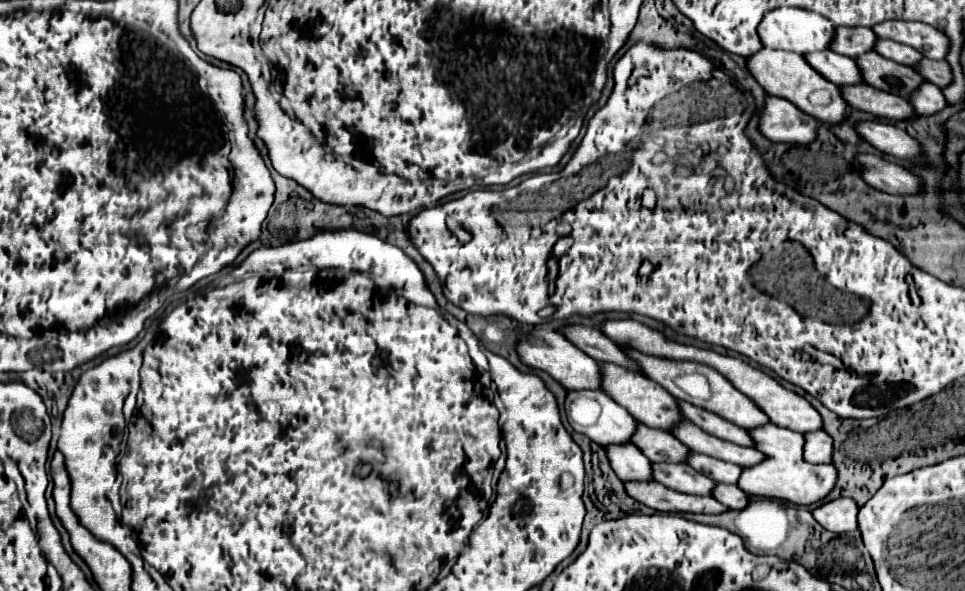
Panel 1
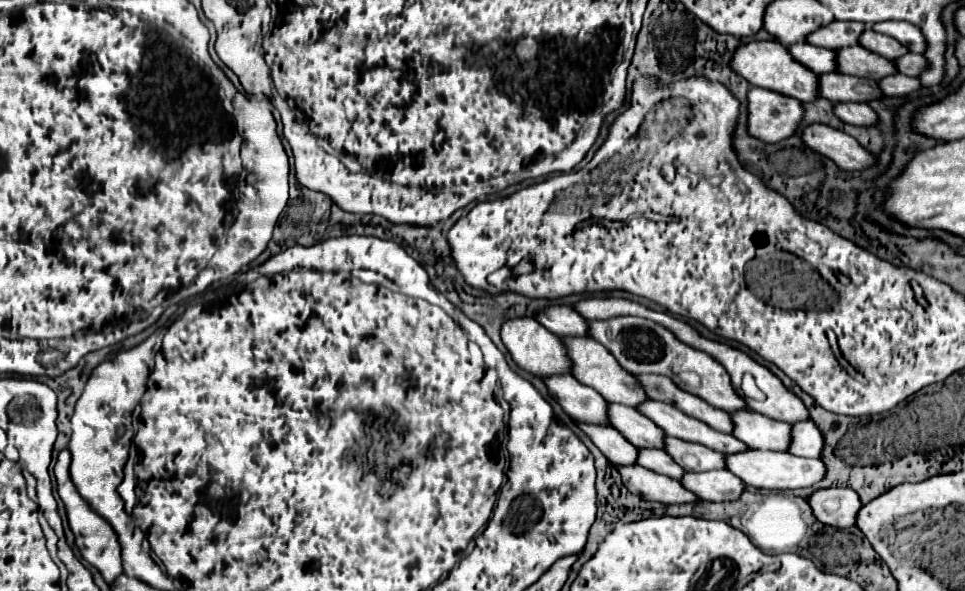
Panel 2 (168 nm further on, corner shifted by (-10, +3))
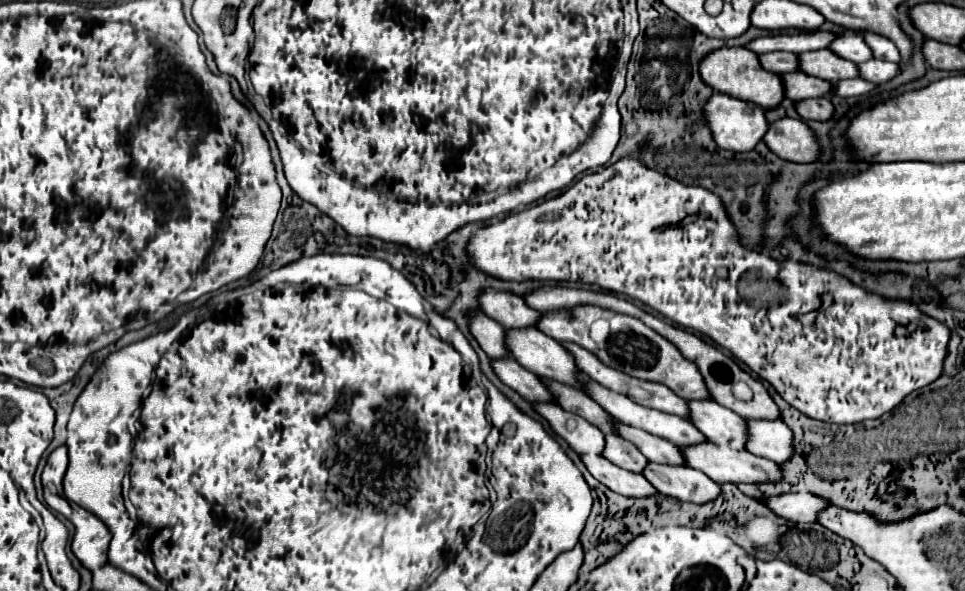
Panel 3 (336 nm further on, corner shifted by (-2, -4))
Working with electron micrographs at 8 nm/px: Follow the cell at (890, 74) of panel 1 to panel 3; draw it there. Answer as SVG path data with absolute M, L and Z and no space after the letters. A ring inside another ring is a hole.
M813 50L813 52L803 52L797 56L799 60L799 70L827 80L827 82L837 82L837 80L845 80L845 78L857 78L857 66L849 60L843 60L839 56L835 56L831 50Z

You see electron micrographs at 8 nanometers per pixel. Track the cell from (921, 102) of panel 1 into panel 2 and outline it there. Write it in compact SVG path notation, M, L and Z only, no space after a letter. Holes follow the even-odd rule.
M897 73L895 77L889 77L889 79L883 79L879 81L879 87L885 95L893 95L893 97L907 97L915 91L919 91L923 85L917 77L907 77L907 75L901 75Z

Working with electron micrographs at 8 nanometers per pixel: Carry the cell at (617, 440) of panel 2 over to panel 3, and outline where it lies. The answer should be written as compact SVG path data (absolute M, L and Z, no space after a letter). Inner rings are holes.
M535 402L533 410L543 416L551 430L557 432L577 454L601 454L603 452L603 432L583 420L581 416L575 416L557 404L545 404L545 402Z

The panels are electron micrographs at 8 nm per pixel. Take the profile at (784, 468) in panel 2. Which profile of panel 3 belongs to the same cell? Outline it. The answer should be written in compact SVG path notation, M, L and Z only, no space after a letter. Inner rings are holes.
M705 440L703 444L693 444L693 446L679 446L683 452L683 458L687 460L689 468L701 470L705 472L713 482L721 484L721 482L749 482L749 484L759 484L759 482L777 482L779 480L779 464L767 460L767 458L759 458L747 450L731 450L731 448L723 448L717 446L709 440Z

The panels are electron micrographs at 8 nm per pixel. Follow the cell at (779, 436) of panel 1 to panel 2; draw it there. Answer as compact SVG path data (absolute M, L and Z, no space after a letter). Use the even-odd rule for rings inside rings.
M755 411L731 413L735 419L735 437L745 441L751 449L787 451L791 445L791 423L775 421Z

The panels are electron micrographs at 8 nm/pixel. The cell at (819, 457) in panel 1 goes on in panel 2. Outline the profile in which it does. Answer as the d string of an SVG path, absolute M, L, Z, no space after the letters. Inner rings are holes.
M799 421L793 425L795 441L791 441L789 453L799 457L821 457L825 439L813 421Z

